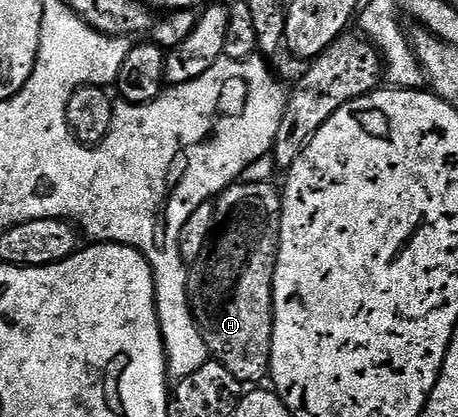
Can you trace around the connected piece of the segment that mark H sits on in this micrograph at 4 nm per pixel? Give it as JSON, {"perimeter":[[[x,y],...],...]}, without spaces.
{"perimeter":[[[238,182],[230,184],[228,188],[221,191],[221,195],[216,197],[215,207],[217,209],[217,226],[213,229],[213,239],[203,250],[200,258],[190,267],[189,270],[189,305],[193,307],[193,317],[197,319],[197,325],[201,328],[203,338],[209,347],[210,357],[218,360],[235,378],[242,382],[248,380],[261,380],[269,376],[269,363],[271,362],[271,342],[273,341],[273,279],[275,278],[275,266],[277,265],[277,255],[279,254],[279,234],[281,233],[281,197],[282,193],[273,189],[272,183],[260,184],[251,182],[246,184]]]}

